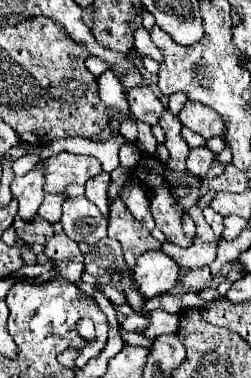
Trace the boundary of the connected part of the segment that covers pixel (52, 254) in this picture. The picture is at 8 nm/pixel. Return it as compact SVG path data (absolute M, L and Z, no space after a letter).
M64 232L62 234L54 234L48 242L46 242L46 250L44 254L50 260L74 260L74 262L82 262L84 256L80 254L80 248L76 242L72 242Z

